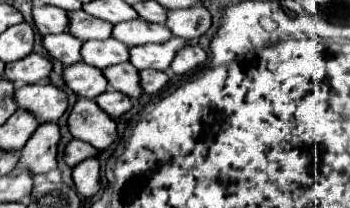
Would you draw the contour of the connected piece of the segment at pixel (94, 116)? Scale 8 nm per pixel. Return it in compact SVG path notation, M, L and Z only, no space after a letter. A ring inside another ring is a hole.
M78 99L74 105L70 117L68 117L68 127L74 139L82 139L96 149L106 149L118 139L118 129L114 119L108 117L102 109L98 109L96 101L92 99Z

